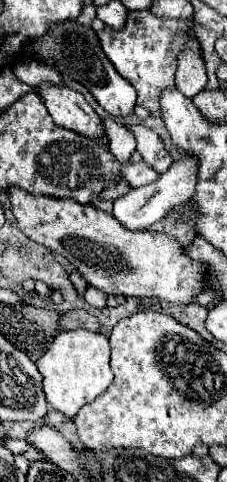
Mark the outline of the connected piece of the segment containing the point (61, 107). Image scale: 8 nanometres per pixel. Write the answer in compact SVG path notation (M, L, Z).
M42 82L38 86L38 94L58 126L90 138L104 134L100 116L90 108L80 92L62 84Z

